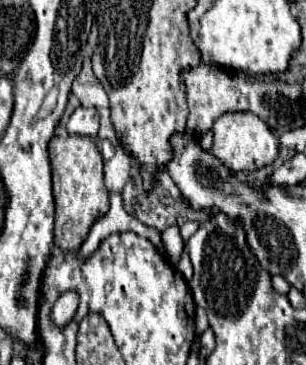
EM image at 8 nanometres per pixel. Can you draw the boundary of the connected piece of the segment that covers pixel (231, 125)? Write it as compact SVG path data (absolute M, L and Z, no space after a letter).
M226 113L214 121L214 143L212 155L232 169L232 173L252 173L264 165L270 165L278 155L278 137L268 129L264 121L260 121L254 113Z

